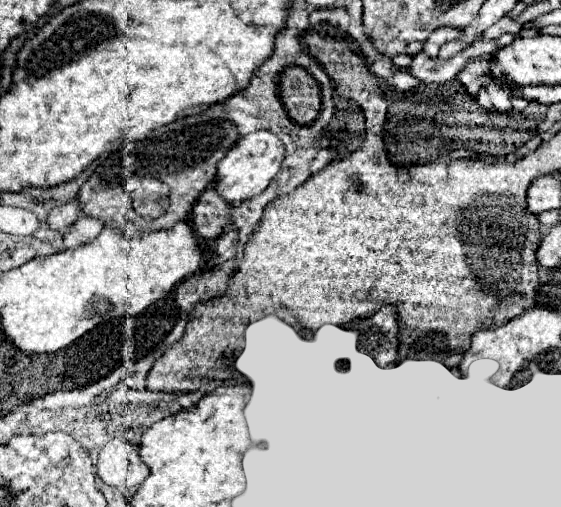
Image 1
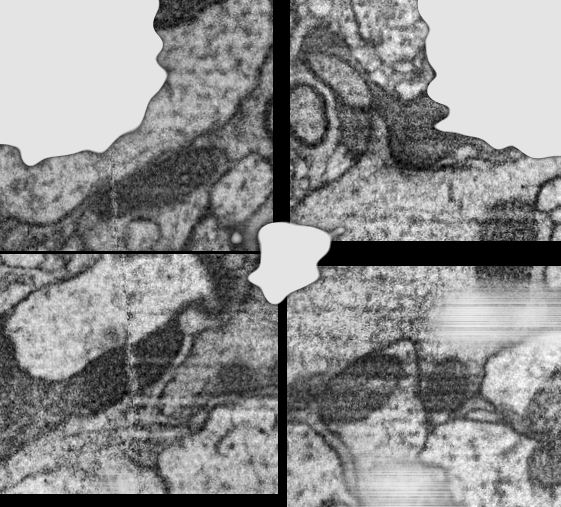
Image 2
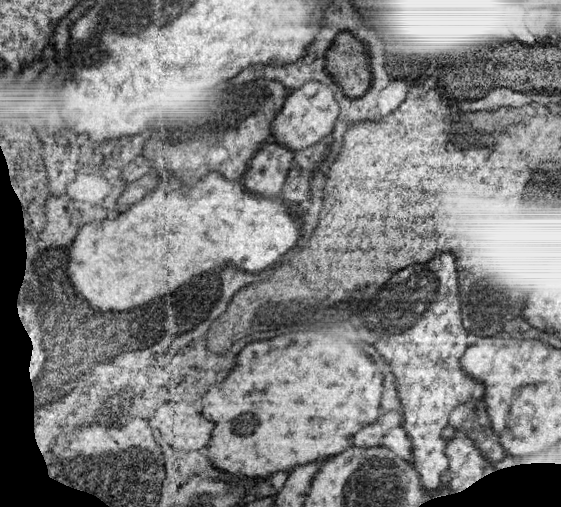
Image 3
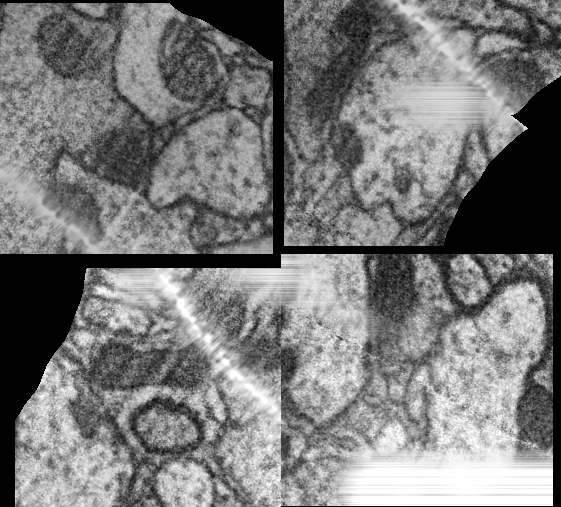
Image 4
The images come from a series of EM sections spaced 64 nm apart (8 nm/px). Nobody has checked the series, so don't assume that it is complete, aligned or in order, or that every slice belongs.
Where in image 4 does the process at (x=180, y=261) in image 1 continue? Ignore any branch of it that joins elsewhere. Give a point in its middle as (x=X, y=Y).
(x=479, y=376)

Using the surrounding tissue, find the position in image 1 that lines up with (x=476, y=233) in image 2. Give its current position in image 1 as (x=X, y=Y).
(x=468, y=228)

